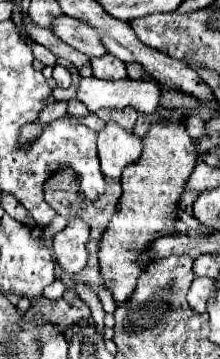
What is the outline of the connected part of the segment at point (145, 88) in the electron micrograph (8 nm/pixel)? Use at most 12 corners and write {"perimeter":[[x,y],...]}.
{"perimeter":[[81,78],[75,90],[89,112],[133,106],[155,112],[155,80]]}

